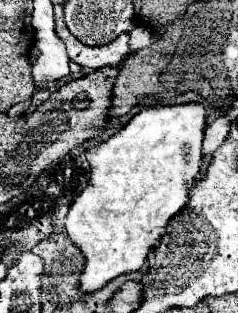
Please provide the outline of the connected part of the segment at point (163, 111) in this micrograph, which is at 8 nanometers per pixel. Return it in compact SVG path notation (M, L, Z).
M183 104L183 106L155 106L139 112L119 134L103 144L85 152L89 156L89 186L77 196L67 218L65 232L69 240L85 256L85 266L79 276L79 290L91 294L101 290L107 282L123 274L133 274L141 270L147 254L157 246L159 238L165 234L167 222L179 212L189 198L189 190L199 180L201 170L201 142L205 132L205 108L203 104Z

